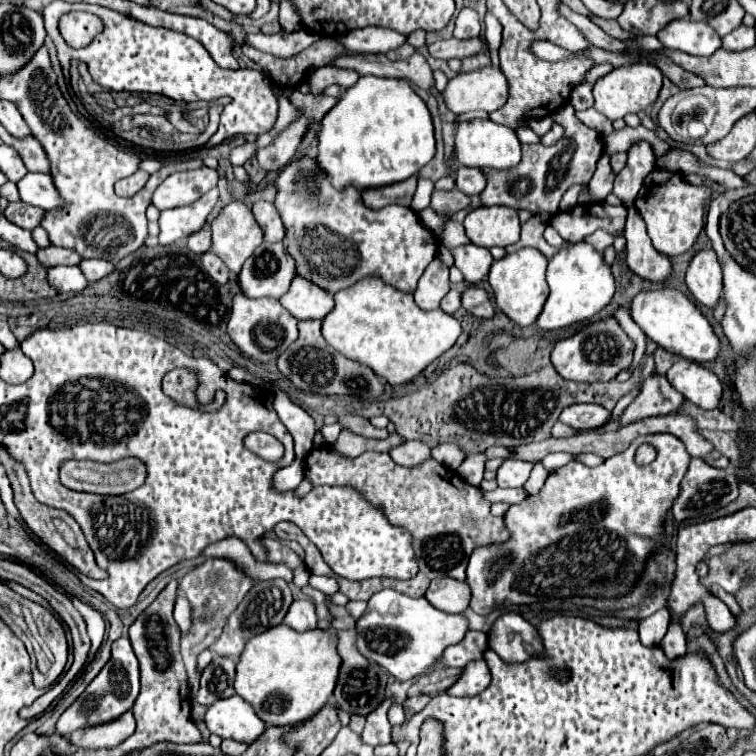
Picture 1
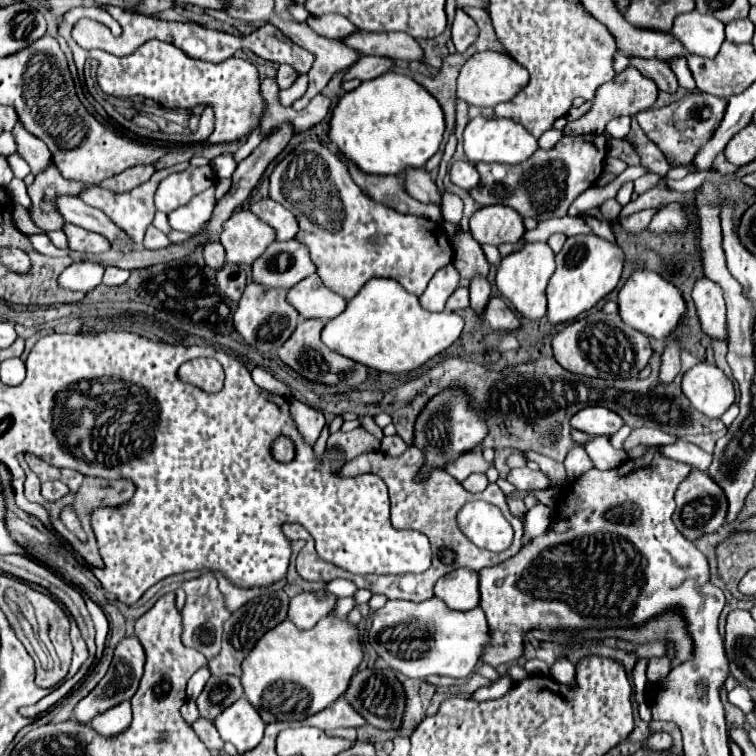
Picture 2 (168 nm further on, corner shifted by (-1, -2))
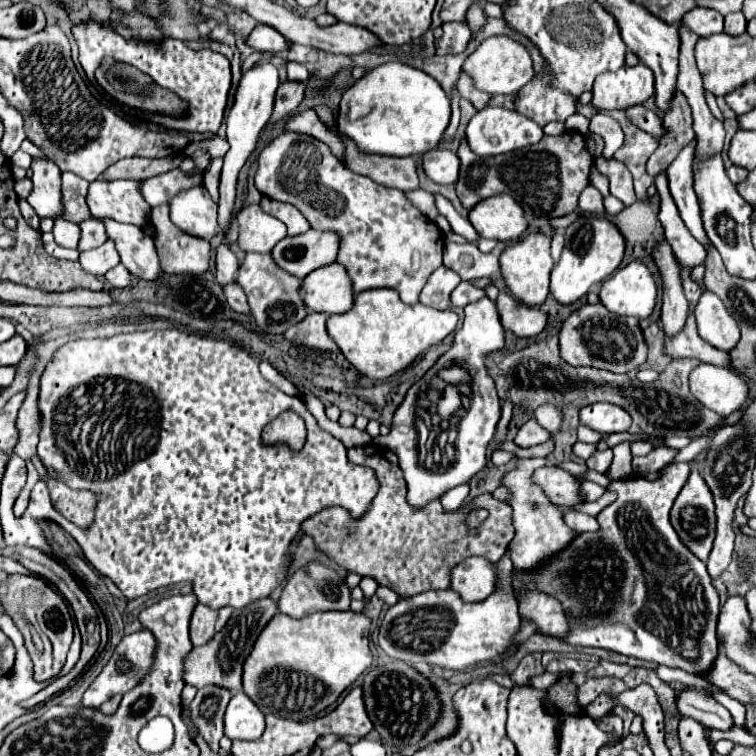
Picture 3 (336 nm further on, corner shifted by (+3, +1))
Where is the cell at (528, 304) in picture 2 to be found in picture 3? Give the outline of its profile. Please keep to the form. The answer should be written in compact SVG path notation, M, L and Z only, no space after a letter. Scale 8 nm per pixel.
M528 234L528 238L506 246L500 254L500 272L510 288L510 294L528 306L540 306L548 296L548 282L554 266L550 256L550 242L552 236L548 234Z

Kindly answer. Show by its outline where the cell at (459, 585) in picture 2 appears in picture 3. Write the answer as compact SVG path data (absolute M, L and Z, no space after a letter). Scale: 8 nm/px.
M480 556L466 558L452 570L450 588L468 602L480 602L488 598L496 588L494 564Z

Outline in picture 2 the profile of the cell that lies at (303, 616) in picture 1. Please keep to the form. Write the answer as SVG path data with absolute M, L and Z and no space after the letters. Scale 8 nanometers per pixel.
M300 593L294 599L290 599L288 619L298 629L312 629L322 617L332 613L334 601L334 595L326 595L326 599L316 599L312 593Z

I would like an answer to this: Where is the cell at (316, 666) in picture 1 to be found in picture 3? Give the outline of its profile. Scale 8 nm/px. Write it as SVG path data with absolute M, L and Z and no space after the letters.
M314 612L300 620L276 614L244 662L244 692L264 714L290 720L316 718L330 710L340 694L372 664L368 632L370 618L364 612Z

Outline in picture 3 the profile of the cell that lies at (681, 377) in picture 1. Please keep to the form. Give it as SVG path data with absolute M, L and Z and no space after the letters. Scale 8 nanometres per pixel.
M700 364L692 370L690 390L706 408L720 416L730 416L750 398L748 382L740 374L712 364Z

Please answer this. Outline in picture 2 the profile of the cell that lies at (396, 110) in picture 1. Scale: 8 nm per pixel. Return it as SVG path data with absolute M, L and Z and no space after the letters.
M384 73L376 79L362 81L360 87L338 99L332 109L328 137L336 145L338 153L352 161L360 171L368 175L400 175L408 169L420 169L438 151L444 135L444 113L438 101L420 87L412 77L398 73Z

